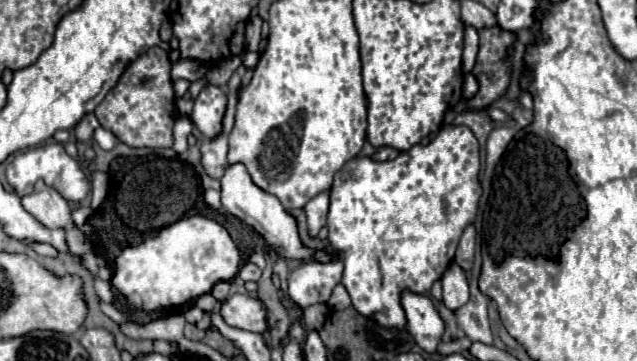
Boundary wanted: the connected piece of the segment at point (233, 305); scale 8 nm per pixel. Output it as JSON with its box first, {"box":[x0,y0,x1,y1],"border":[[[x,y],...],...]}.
{"box":[221,295,267,333],"border":[[[233,295],[221,307],[223,321],[231,327],[263,333],[267,329],[267,309],[259,299],[249,295]]]}

